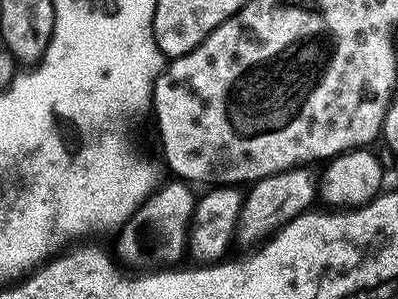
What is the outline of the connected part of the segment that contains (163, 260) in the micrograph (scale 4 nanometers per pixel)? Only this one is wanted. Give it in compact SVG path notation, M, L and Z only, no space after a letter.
M171 180L172 182L165 181L148 198L147 202L139 207L132 214L132 217L124 223L122 229L119 231L120 243L116 246L115 257L121 263L125 262L128 266L133 266L133 271L136 272L156 272L161 268L172 268L177 265L176 262L180 257L185 257L186 247L188 244L188 231L193 223L192 214L196 211L196 203L198 201L197 195L192 195L193 187L183 180Z

